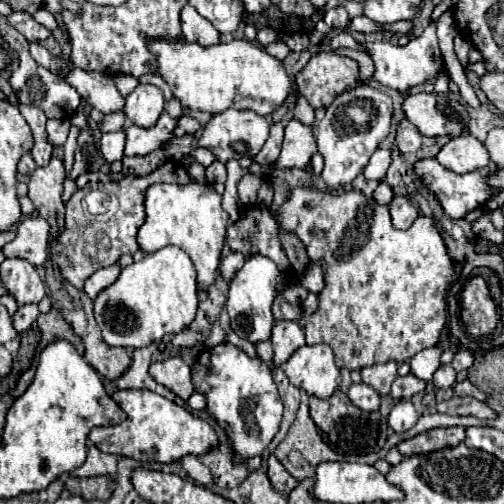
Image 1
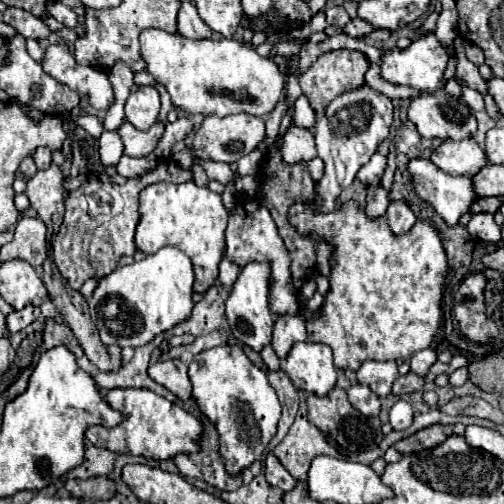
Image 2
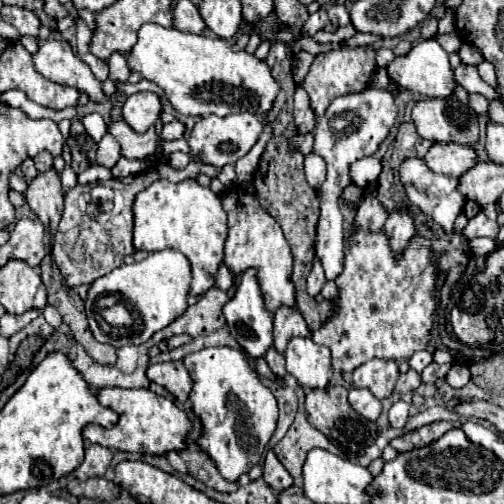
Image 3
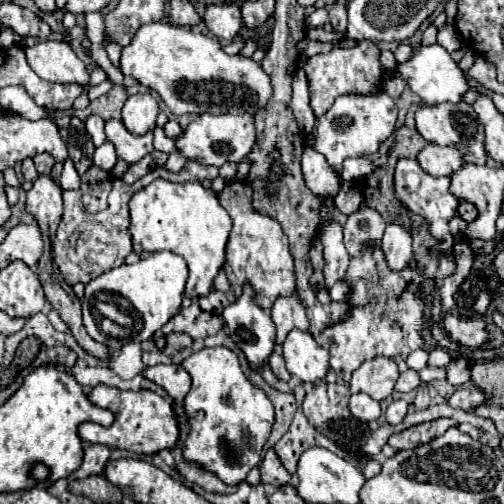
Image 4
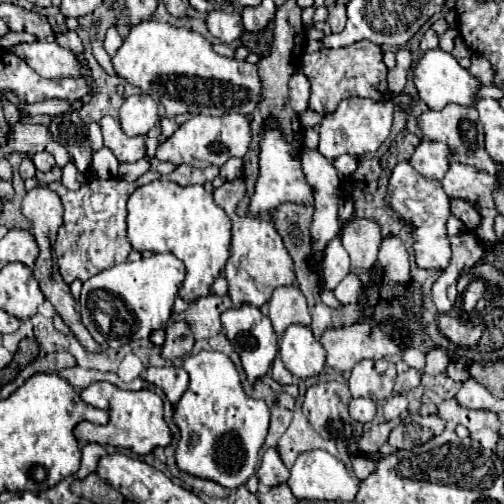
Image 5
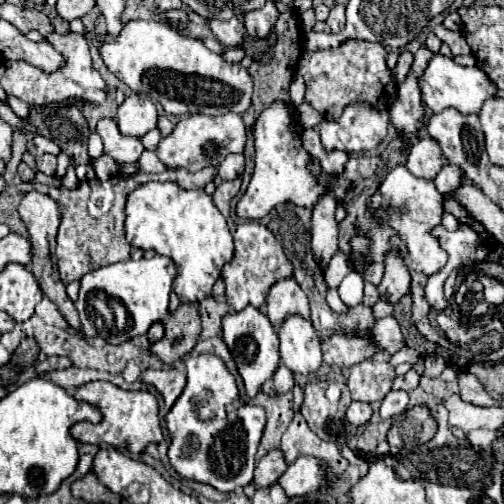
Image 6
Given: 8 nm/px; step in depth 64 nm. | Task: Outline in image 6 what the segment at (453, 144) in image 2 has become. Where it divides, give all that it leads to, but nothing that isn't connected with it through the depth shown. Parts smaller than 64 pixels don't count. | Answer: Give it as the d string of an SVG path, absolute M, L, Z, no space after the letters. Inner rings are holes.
M424 138L424 140L416 140L412 144L406 168L414 176L434 180L436 172L440 172L442 166L444 166L444 156L442 156L442 148L440 148L440 144L436 144L436 140Z

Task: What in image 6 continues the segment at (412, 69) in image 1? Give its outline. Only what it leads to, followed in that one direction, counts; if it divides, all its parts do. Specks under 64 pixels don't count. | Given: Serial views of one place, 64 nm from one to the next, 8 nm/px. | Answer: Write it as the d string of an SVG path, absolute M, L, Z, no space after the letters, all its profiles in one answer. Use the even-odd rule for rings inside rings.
M434 54L424 70L424 74L418 80L420 90L422 90L422 102L432 110L432 112L442 112L444 108L456 108L462 114L472 114L478 112L482 102L490 98L496 92L494 82L480 70L480 68L464 68L458 66L450 56Z

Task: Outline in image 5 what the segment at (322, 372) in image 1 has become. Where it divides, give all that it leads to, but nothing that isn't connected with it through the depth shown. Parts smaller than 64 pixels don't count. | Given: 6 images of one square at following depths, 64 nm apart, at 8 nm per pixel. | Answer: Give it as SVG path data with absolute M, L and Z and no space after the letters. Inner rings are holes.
M300 324L288 326L282 334L280 358L284 366L302 380L318 376L326 364L326 352L322 344L312 336L310 328Z

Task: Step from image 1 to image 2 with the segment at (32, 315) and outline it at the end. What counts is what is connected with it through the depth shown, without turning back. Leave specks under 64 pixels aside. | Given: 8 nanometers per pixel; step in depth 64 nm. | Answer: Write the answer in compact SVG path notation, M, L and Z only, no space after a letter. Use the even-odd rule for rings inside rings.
M28 306L28 308L22 308L22 310L16 310L16 312L8 314L6 316L6 326L8 326L10 334L16 334L38 318L40 318L40 308L38 306Z

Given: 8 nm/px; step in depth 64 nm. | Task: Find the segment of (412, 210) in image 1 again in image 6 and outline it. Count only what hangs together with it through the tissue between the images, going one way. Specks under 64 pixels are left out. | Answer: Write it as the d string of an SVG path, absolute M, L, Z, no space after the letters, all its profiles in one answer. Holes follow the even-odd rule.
M392 248L386 252L384 266L386 266L384 278L378 286L380 298L390 300L394 304L410 290L410 272L408 272L398 248Z

